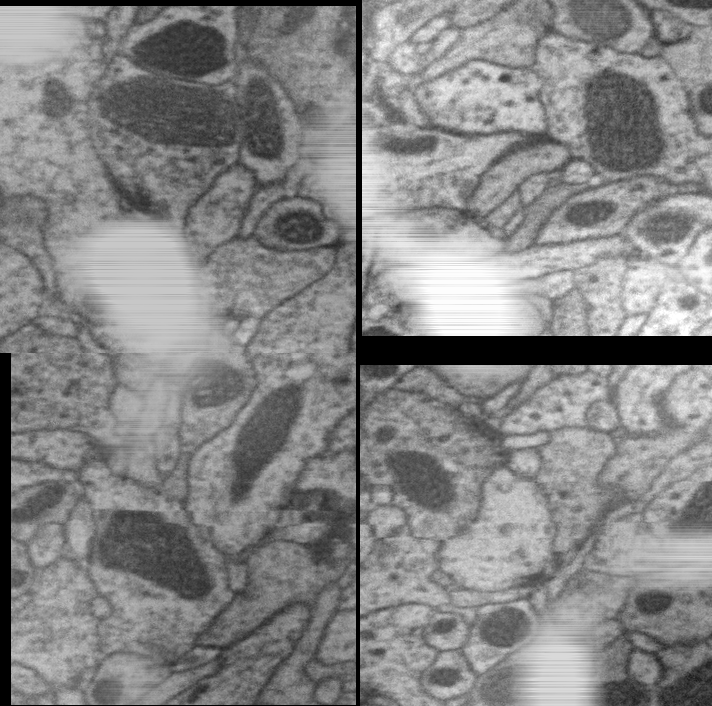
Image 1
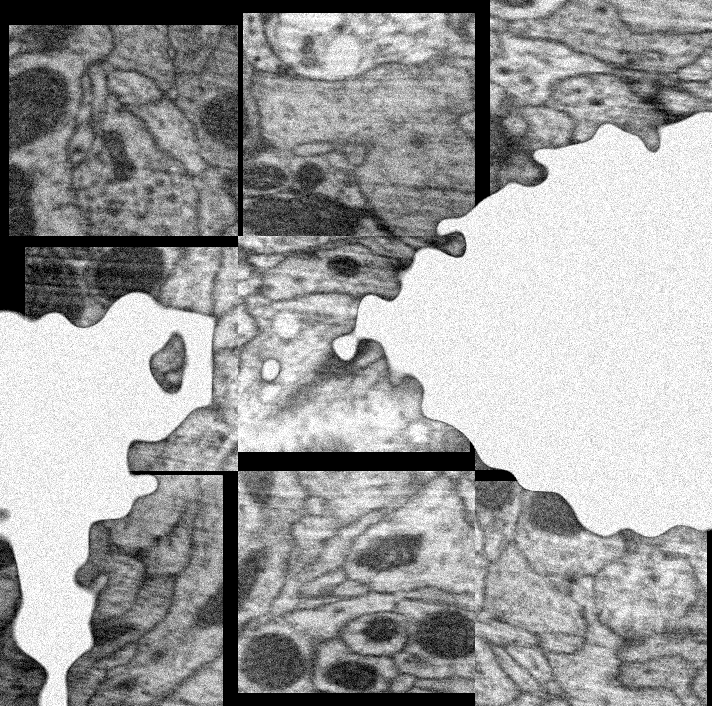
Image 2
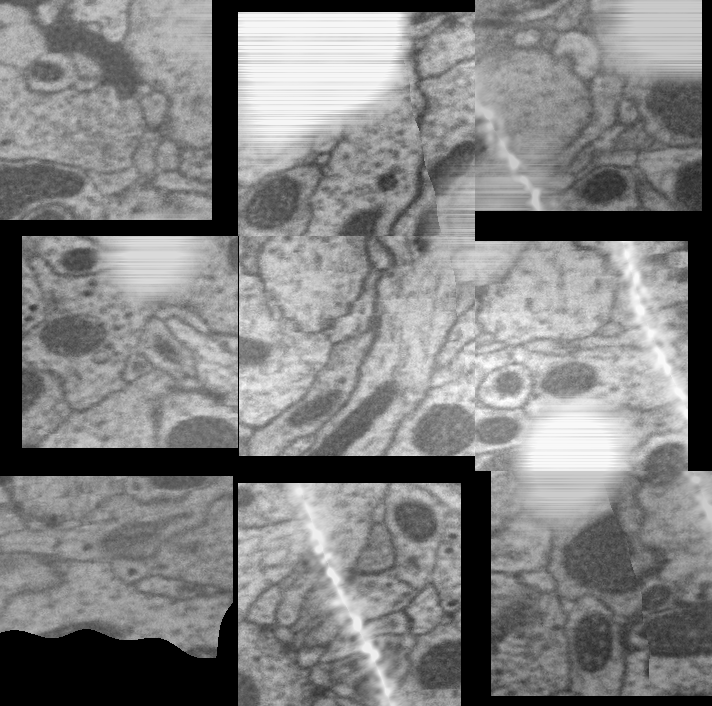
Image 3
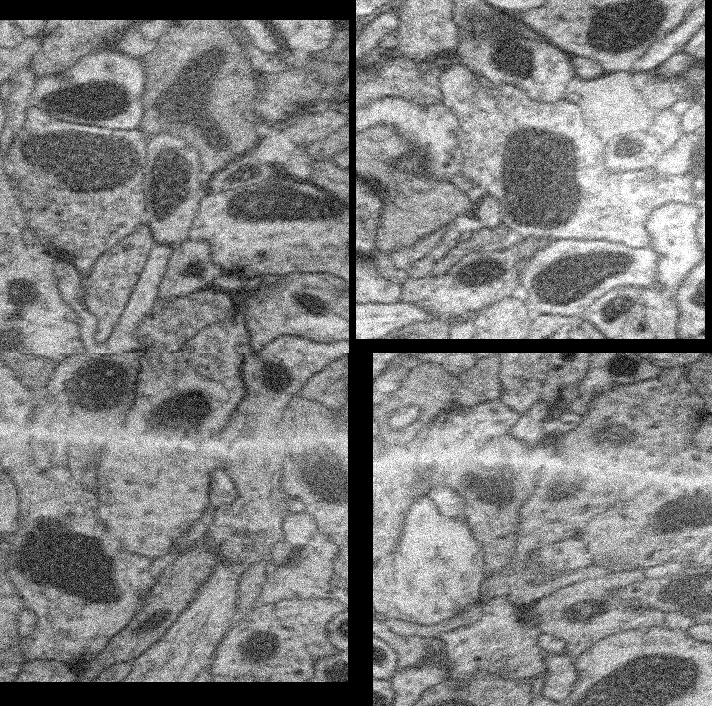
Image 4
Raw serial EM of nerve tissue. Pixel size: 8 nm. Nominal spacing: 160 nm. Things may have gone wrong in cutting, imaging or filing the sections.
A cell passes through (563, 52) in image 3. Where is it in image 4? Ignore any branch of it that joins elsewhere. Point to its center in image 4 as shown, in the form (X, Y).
(437, 129)

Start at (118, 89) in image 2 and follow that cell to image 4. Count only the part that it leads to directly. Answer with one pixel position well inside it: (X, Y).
(104, 88)

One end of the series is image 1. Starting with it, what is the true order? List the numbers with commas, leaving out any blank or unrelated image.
1, 4, 3, 2

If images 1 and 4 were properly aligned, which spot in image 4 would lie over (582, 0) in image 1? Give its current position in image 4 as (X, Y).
(496, 37)

